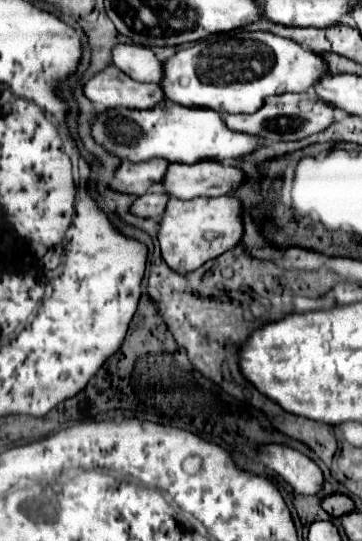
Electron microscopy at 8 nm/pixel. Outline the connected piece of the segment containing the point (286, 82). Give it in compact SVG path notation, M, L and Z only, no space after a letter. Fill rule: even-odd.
M235 29L197 41L193 47L177 51L165 63L161 89L165 97L183 107L205 107L219 113L257 111L267 97L283 93L303 93L327 75L323 55L299 43L263 31Z

